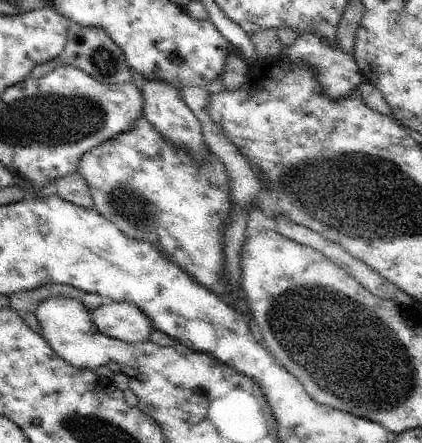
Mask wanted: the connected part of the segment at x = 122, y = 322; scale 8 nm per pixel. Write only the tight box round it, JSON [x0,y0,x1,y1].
[91,301,155,344]

